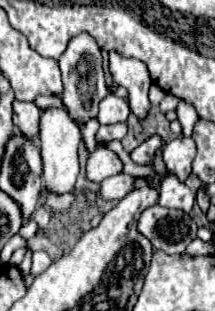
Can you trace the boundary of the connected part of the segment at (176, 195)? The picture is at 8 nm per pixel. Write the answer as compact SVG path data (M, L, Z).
M167 176L159 186L159 204L165 208L179 208L183 212L191 212L195 202L195 194L177 180L177 176Z

